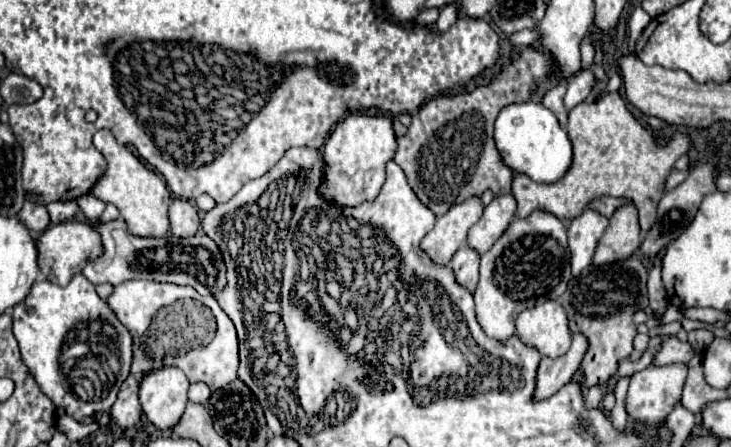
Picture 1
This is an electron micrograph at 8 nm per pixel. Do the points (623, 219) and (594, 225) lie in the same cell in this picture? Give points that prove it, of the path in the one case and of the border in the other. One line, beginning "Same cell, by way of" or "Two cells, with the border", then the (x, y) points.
Two cells, with the border (592, 264), (592, 260), (599, 239), (603, 236), (603, 233), (609, 226), (609, 218)

